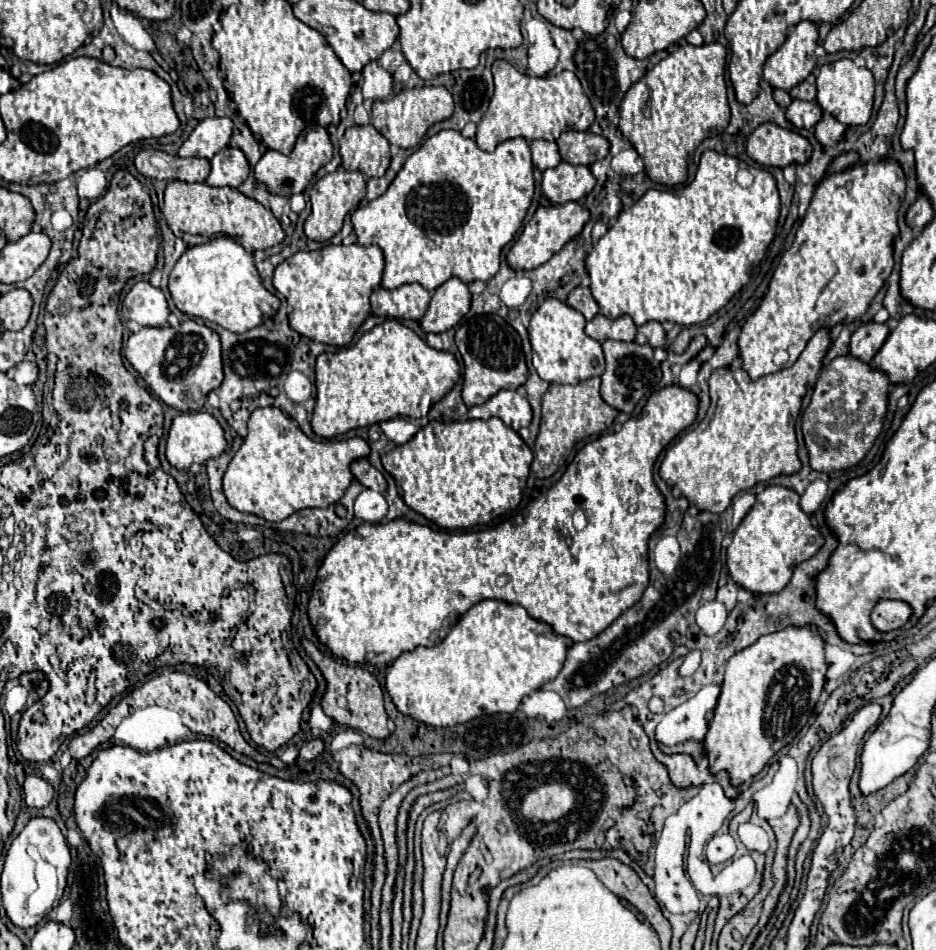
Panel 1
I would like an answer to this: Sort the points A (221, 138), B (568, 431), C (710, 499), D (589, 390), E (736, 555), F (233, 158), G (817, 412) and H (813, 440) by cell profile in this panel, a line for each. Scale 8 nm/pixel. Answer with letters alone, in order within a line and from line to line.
A
B D
C
E
F
G H

